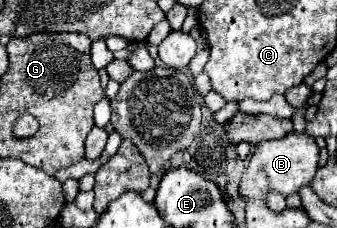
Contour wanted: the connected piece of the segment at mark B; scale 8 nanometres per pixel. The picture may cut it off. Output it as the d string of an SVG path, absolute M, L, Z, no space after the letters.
M291 131L281 139L263 141L253 149L253 153L249 157L245 179L241 179L241 195L245 199L251 199L251 197L265 199L269 189L279 191L285 197L291 193L297 193L303 185L309 185L311 179L315 177L317 159L319 159L319 147L315 143L315 137L311 137L307 133Z

